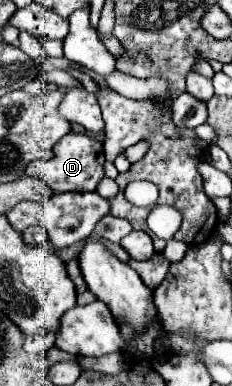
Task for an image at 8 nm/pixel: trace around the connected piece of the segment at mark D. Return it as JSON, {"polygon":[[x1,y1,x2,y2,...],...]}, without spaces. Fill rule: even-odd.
{"polygon":[[68,132,54,146,54,156,50,160,30,162,26,166,26,176,40,178,54,194,60,192,94,192,98,182,104,178,104,150,100,142,94,142,88,136]]}

